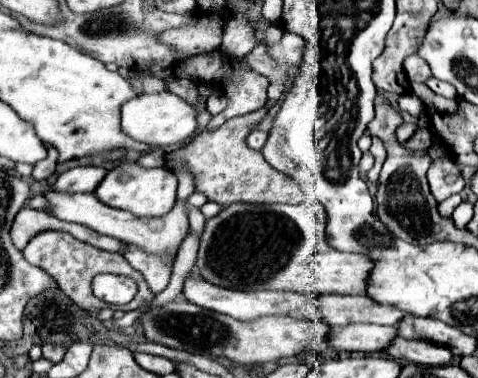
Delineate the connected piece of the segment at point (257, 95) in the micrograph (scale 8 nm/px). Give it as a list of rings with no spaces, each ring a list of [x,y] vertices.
[[[233,68],[229,81],[222,86],[225,94],[229,96],[229,106],[222,113],[212,117],[206,130],[215,130],[229,118],[243,116],[263,108],[267,102],[267,86],[269,80],[265,76],[257,72],[241,74],[241,70]]]

